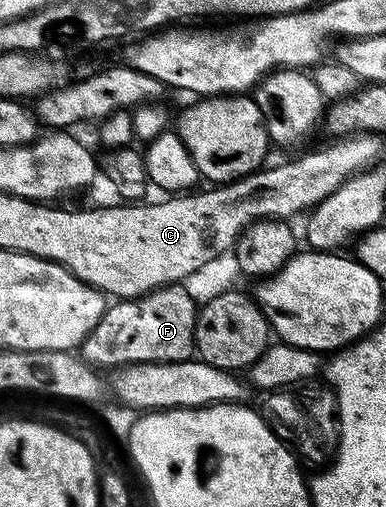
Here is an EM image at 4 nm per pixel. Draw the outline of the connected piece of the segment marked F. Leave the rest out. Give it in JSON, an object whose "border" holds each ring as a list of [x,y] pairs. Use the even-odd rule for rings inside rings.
{"border":[[[167,287],[132,304],[132,321],[119,329],[111,341],[111,361],[118,367],[142,367],[148,363],[190,362],[197,349],[194,299],[179,287]]]}

